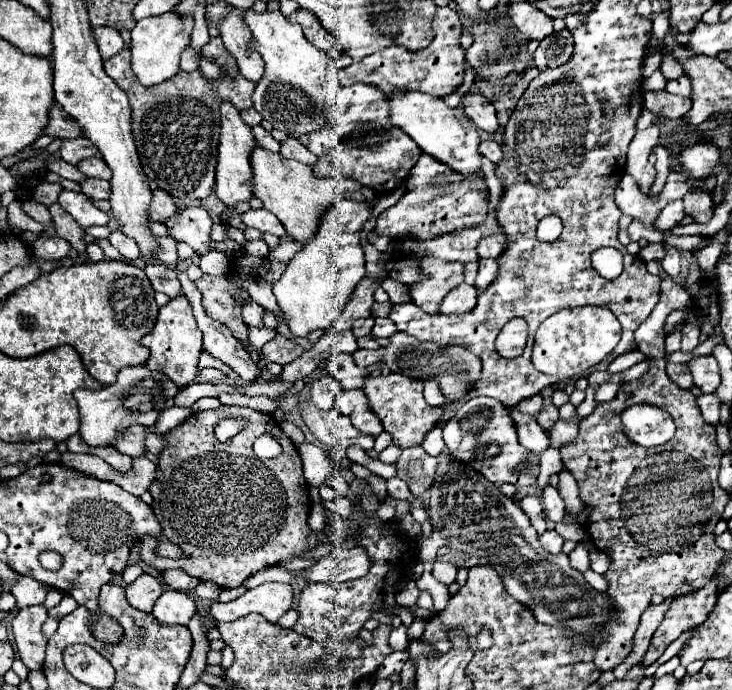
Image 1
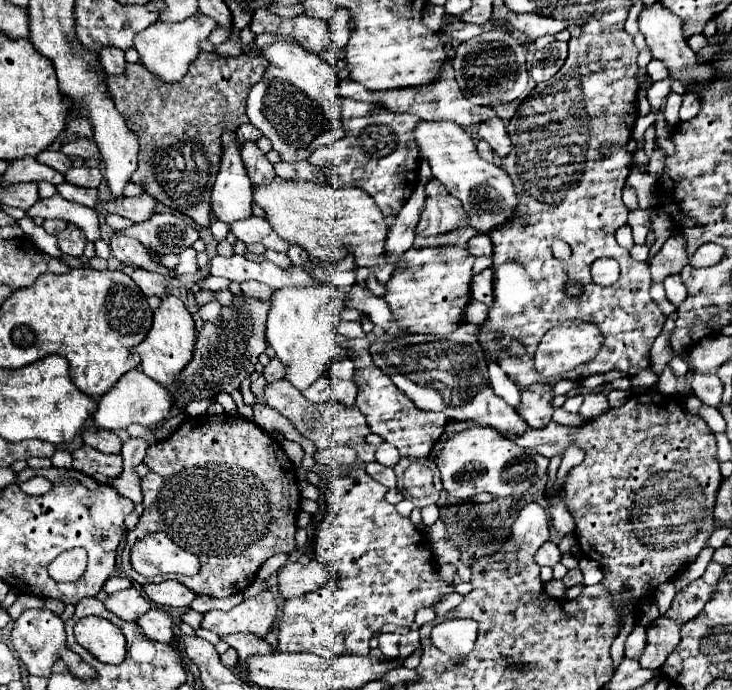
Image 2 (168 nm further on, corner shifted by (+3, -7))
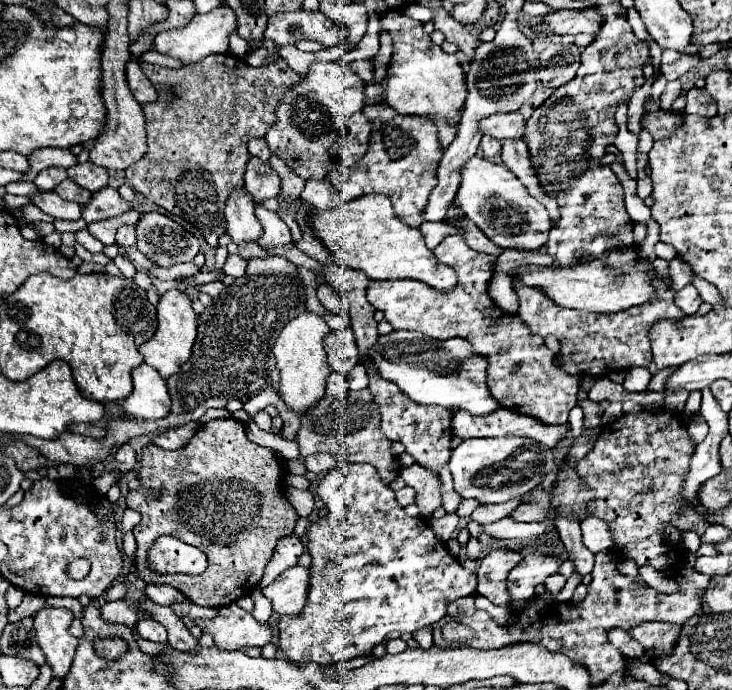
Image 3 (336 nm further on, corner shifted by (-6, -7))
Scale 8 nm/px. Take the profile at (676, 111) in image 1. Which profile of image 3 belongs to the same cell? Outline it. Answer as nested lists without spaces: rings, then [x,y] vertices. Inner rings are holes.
[[[692,88],[686,92],[686,100],[686,114],[698,114],[706,118],[716,116],[716,102],[706,90]]]

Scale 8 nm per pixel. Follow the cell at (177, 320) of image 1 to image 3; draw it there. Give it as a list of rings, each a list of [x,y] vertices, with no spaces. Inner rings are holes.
[[[168,290],[166,294],[162,294],[156,312],[158,312],[158,330],[148,342],[140,346],[140,352],[144,356],[144,362],[156,368],[162,378],[170,378],[190,358],[192,344],[196,340],[196,314],[192,310],[188,296],[180,290]]]

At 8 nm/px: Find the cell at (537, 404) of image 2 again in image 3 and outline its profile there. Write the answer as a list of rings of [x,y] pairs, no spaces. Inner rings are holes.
[[[462,234],[446,236],[434,254],[450,264],[458,274],[458,288],[440,294],[416,280],[370,280],[368,302],[382,310],[394,330],[416,330],[434,340],[464,338],[472,344],[472,354],[488,360],[486,382],[490,396],[500,406],[534,416],[544,424],[568,424],[568,412],[576,406],[580,378],[564,372],[556,364],[554,352],[544,346],[544,338],[534,336],[518,316],[502,312],[488,294],[488,282],[494,276],[496,258],[472,250]]]

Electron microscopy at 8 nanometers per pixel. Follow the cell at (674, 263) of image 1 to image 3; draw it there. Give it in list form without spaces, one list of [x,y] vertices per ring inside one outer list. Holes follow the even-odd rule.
[[[690,284],[690,286],[686,286],[686,288],[682,288],[682,290],[676,292],[674,302],[676,302],[676,306],[678,306],[686,316],[694,316],[694,314],[698,312],[700,304],[702,304],[702,298],[700,298],[698,290]]]

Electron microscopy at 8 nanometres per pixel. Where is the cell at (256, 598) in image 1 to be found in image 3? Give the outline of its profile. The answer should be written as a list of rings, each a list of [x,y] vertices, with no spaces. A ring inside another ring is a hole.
[[[230,604],[230,606],[224,606],[218,610],[218,616],[212,618],[212,620],[196,620],[196,626],[204,632],[204,634],[210,634],[214,638],[214,644],[220,648],[220,650],[242,650],[244,646],[266,646],[272,638],[272,630],[268,624],[260,624],[252,618],[250,612],[242,610],[238,604]]]

